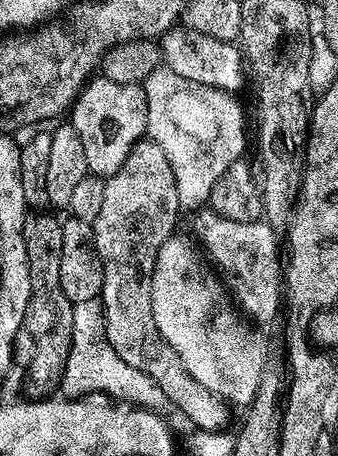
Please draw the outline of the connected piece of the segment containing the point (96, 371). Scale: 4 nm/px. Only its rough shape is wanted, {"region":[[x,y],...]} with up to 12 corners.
{"region":[[98,299],[75,305],[62,395],[101,392],[170,413],[153,378],[105,339]]}

